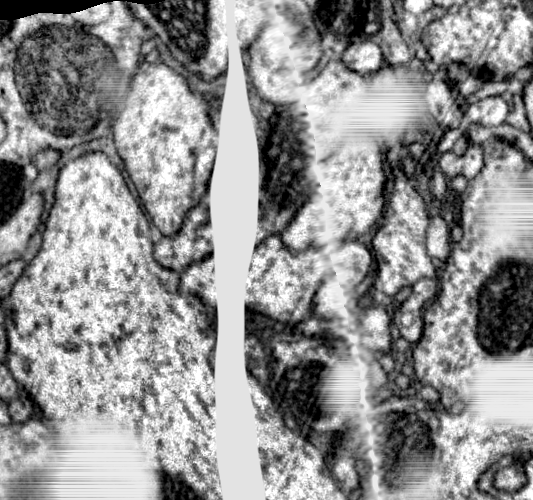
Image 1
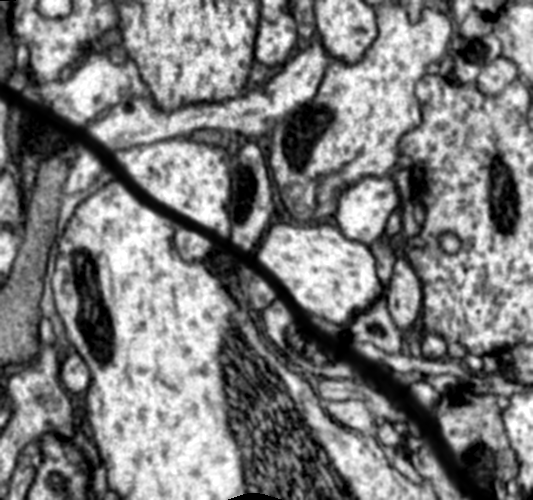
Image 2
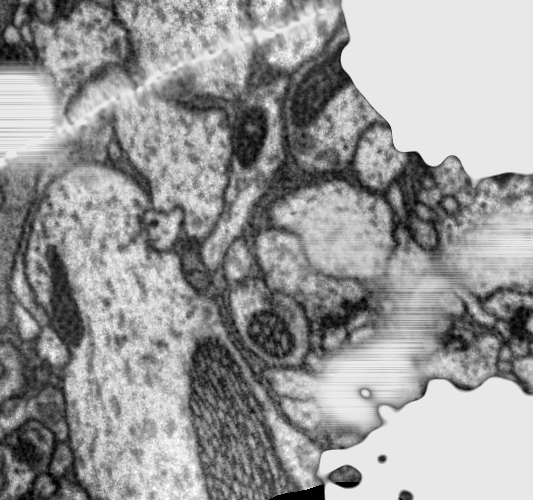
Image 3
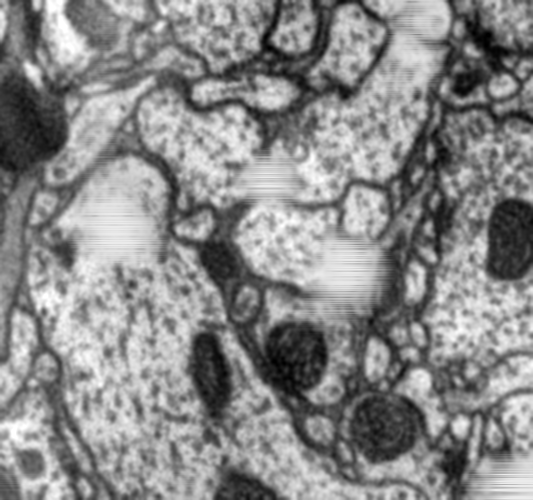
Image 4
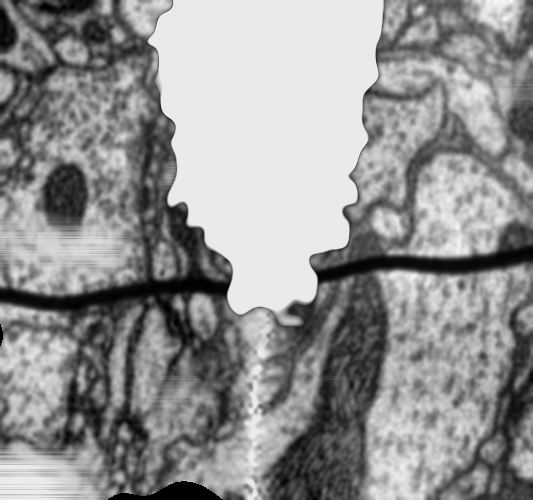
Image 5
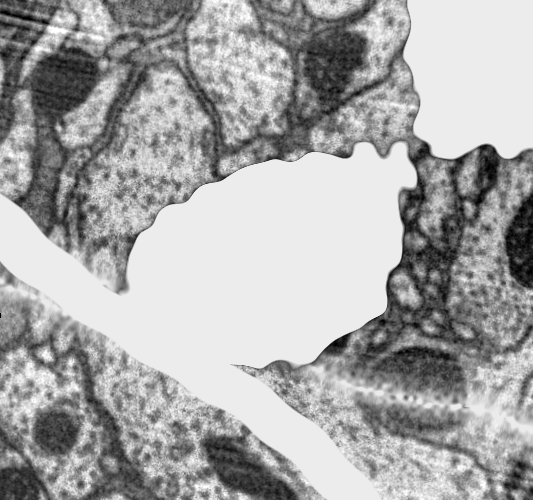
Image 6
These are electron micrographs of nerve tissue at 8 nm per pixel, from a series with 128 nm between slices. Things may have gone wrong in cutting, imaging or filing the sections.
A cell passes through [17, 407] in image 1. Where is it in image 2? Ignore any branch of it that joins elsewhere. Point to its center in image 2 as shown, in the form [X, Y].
[74, 373]

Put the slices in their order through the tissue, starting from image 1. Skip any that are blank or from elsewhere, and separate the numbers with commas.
1, 6, 4, 5, 2, 3

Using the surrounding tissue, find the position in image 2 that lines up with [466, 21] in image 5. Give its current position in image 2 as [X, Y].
[88, 68]

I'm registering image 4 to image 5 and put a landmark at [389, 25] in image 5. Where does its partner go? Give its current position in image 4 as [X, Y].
[186, 47]

